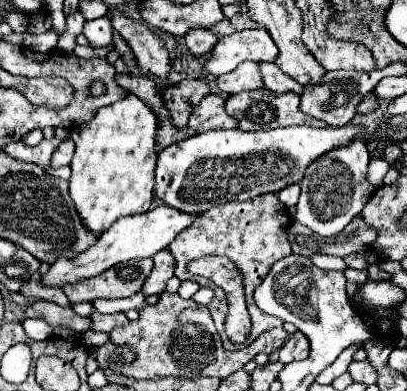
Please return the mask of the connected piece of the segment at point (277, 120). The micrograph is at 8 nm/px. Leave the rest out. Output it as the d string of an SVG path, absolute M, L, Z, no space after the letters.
M269 89L259 91L243 91L239 95L231 95L227 99L227 113L239 121L239 129L243 131L267 131L275 127L289 127L289 125L309 125L309 127L325 127L323 121L317 121L299 109L299 95L283 93L277 95Z

